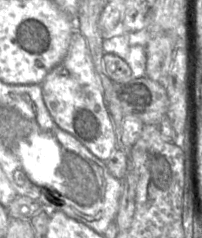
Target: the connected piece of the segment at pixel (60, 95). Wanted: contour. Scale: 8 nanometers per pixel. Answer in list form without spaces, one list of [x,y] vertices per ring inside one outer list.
[[[79,31],[72,34],[65,57],[46,75],[41,90],[44,104],[55,124],[76,138],[94,156],[107,161],[116,150],[115,127],[88,46]]]

